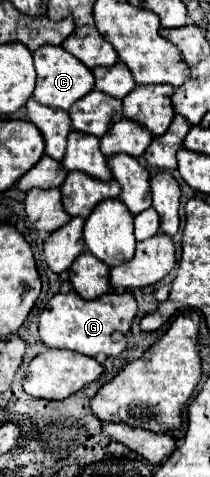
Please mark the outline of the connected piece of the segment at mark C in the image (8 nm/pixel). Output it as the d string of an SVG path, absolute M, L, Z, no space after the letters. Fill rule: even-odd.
M44 45L44 49L36 49L34 53L34 67L38 73L36 89L34 89L34 99L40 105L46 107L58 107L58 109L70 109L72 103L82 99L86 93L94 89L94 77L88 67L84 67L76 57L72 57L66 49L62 47L52 47Z

